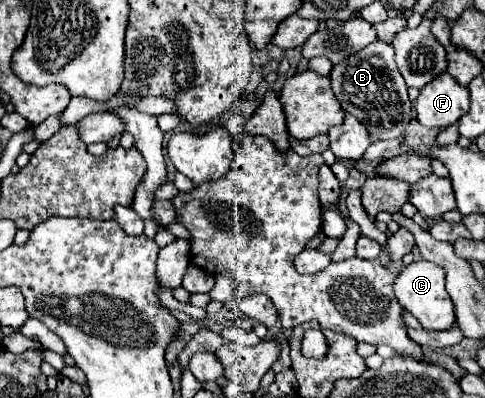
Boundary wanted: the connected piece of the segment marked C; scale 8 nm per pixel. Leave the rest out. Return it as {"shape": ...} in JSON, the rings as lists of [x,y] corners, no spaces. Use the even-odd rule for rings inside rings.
{"shape":[[[414,261],[398,273],[394,283],[394,293],[398,301],[404,305],[404,309],[408,309],[408,313],[412,313],[424,329],[452,329],[456,321],[454,303],[444,283],[446,283],[444,269],[440,269],[430,261]]]}

